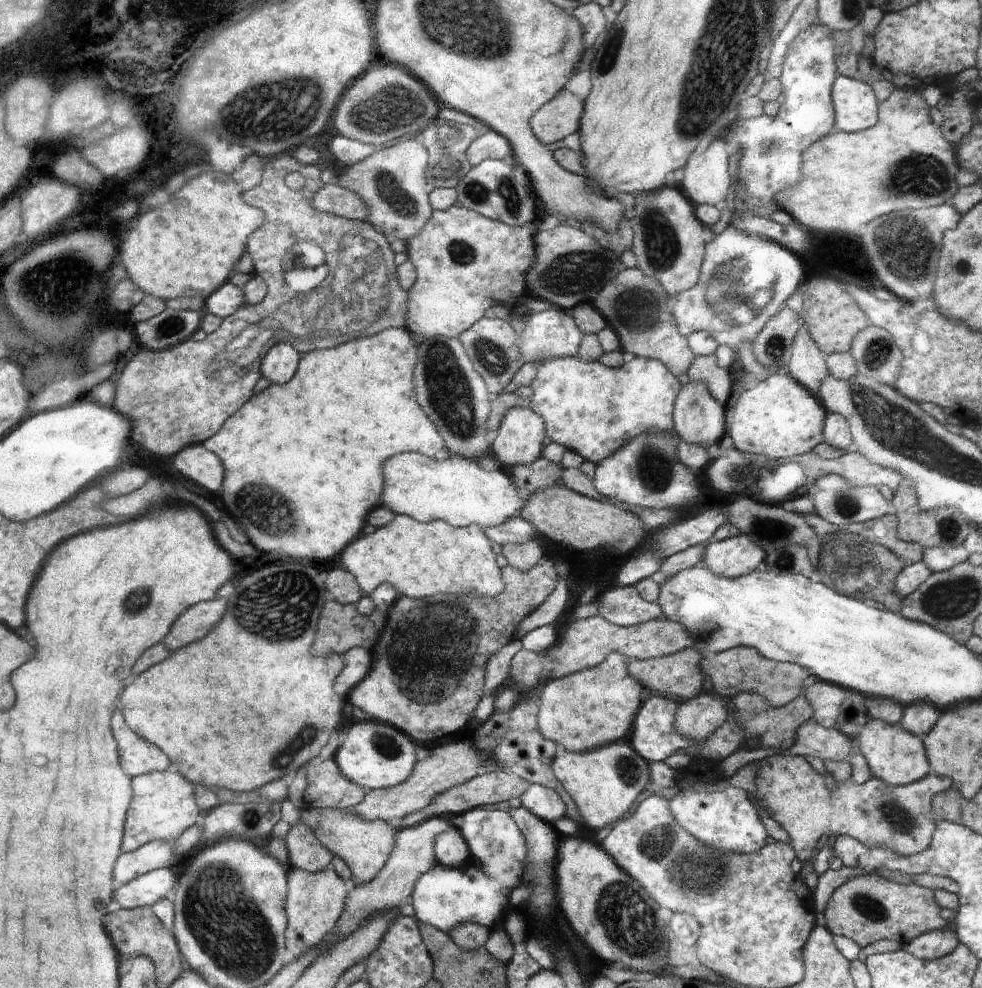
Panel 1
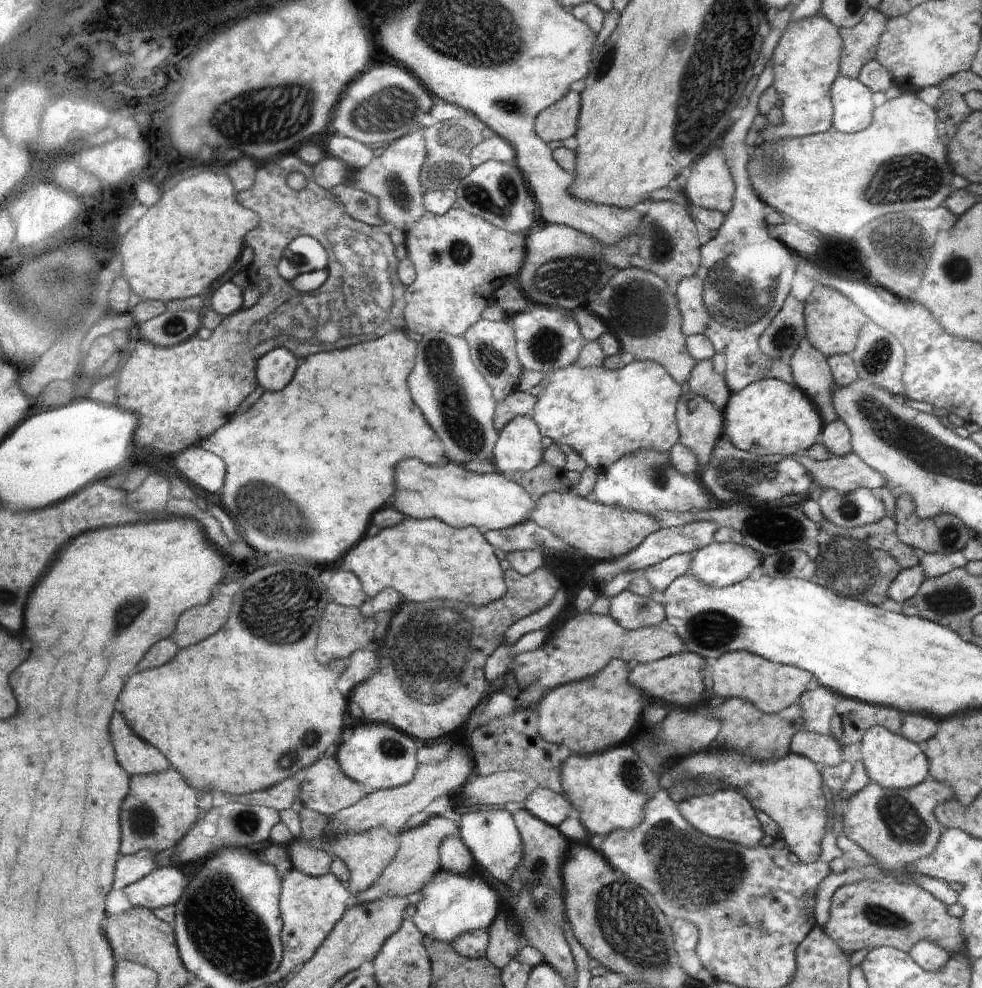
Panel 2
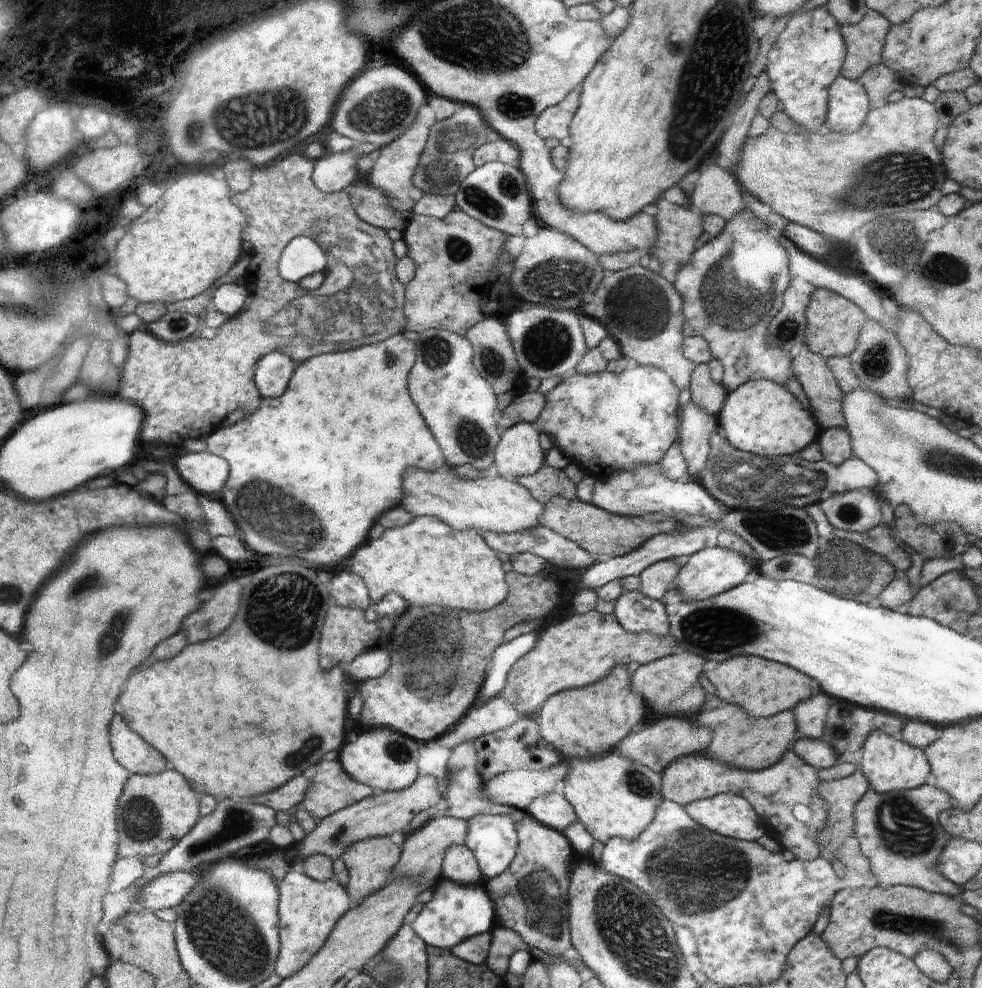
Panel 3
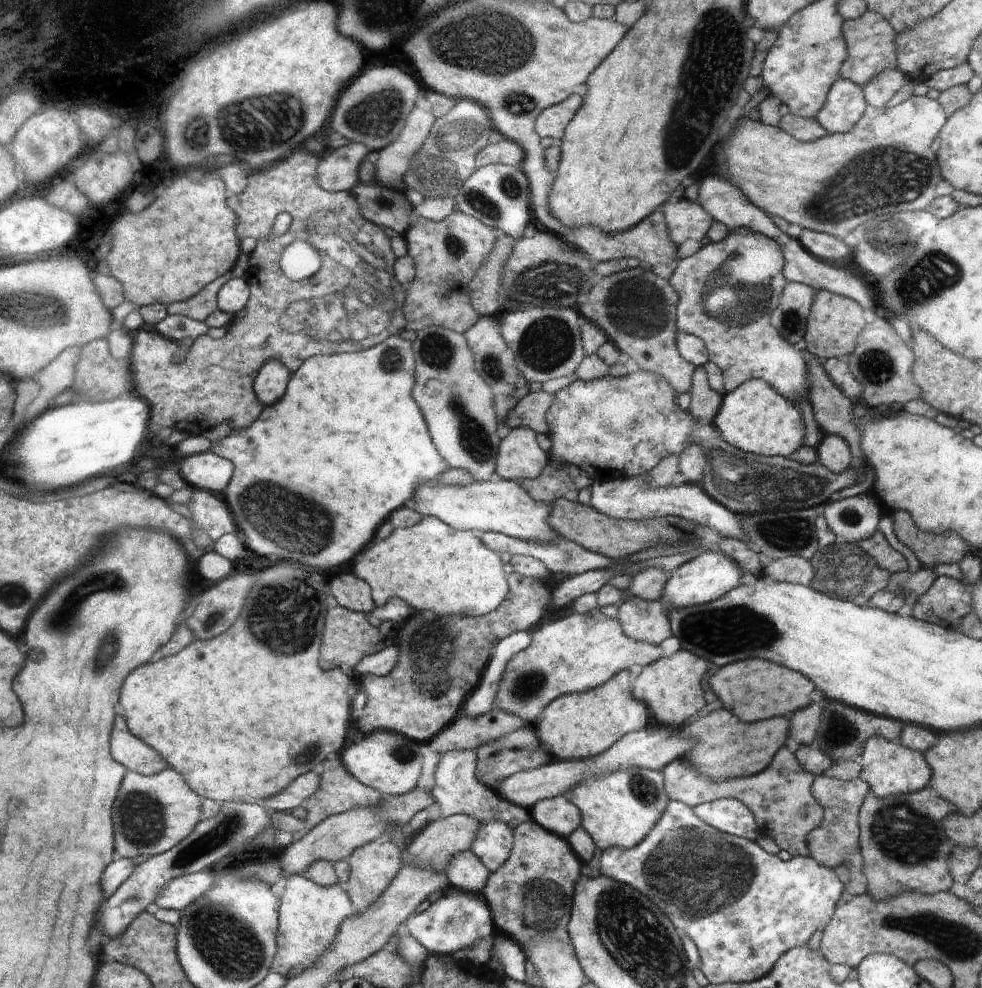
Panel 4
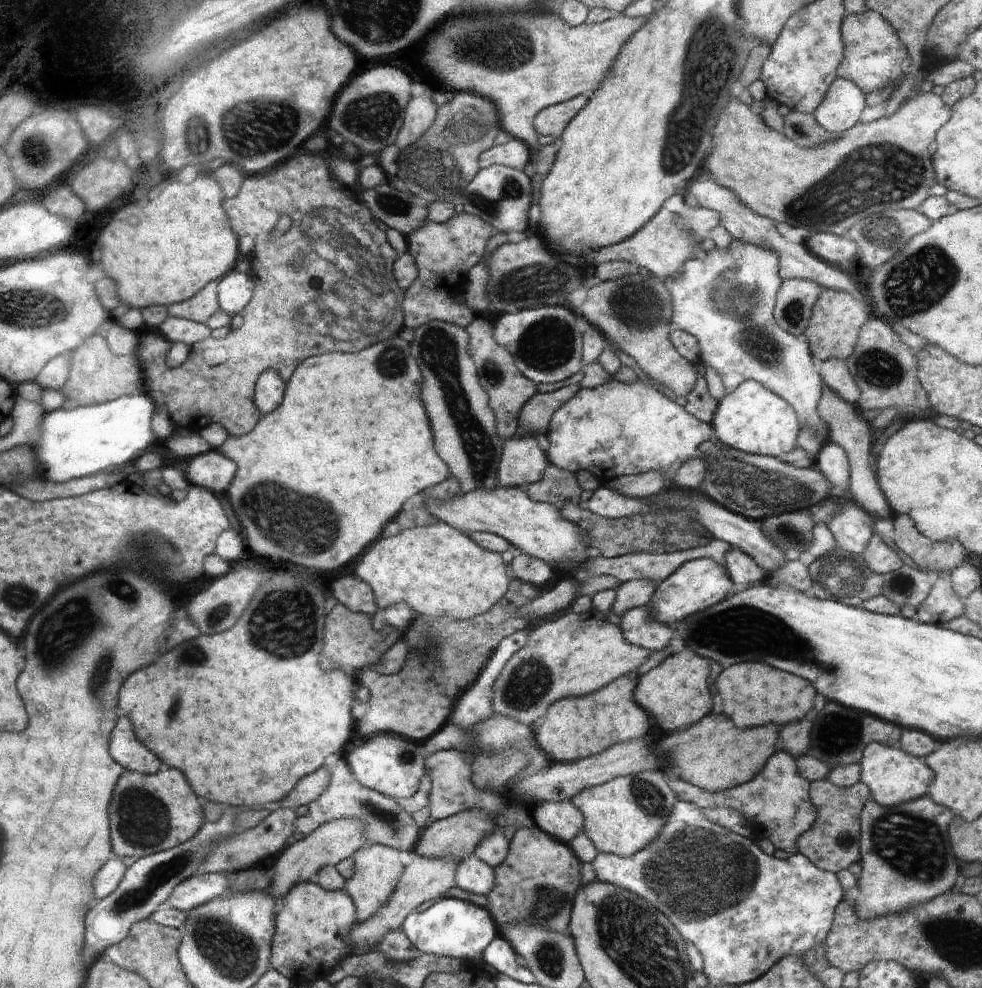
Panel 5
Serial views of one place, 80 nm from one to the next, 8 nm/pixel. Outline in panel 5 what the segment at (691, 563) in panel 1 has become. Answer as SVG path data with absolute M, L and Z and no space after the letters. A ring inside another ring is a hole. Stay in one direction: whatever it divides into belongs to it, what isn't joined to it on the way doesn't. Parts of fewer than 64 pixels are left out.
M630 580L621 583L616 590L616 599L610 611L618 616L628 612L630 608L645 606L652 600L652 594L657 588L656 582L646 582L646 580Z

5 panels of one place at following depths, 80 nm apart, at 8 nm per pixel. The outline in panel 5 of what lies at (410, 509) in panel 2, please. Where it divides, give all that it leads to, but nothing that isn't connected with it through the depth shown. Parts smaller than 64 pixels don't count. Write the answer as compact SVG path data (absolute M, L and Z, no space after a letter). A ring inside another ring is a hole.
M497 484L496 488L472 490L472 492L459 493L446 500L440 498L424 498L426 502L426 510L438 518L441 522L451 525L454 529L458 529L462 533L468 532L484 532L492 533L508 540L514 548L522 551L522 554L534 556L544 562L548 563L551 567L552 564L558 564L558 569L563 569L562 564L588 564L588 560L592 558L591 551L594 550L591 543L591 537L588 532L584 532L578 524L574 524L567 520L562 513L556 509L555 505L549 503L540 503L539 501L532 501L530 494L526 492L525 488L502 488Z

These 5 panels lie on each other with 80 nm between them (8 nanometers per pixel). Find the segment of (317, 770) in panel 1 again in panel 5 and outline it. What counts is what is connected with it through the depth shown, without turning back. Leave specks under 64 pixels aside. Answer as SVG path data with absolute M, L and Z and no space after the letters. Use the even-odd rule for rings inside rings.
M344 757L334 760L328 772L332 776L328 790L308 805L308 813L305 816L298 817L294 822L294 833L297 837L311 835L312 832L323 827L323 824L331 823L332 820L360 820L367 843L393 847L396 851L404 852L408 857L414 855L422 829L419 829L412 814L408 813L398 800L359 784L358 778L351 772Z

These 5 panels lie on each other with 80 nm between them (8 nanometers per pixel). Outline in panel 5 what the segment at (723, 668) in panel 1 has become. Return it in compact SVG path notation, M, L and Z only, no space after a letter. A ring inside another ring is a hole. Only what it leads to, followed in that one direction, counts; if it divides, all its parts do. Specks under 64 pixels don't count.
M744 662L722 670L716 678L716 688L722 696L726 716L732 716L732 720L736 720L740 728L756 728L764 724L783 727L798 722L806 718L806 714L812 710L812 698L817 692L810 681L776 670L762 662Z

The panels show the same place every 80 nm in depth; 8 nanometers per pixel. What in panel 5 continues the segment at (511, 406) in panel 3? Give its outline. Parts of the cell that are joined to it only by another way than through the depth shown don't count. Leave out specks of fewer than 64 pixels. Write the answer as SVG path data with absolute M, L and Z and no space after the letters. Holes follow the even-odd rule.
M570 384L564 386L555 392L546 392L546 394L537 393L532 396L531 401L523 408L523 412L518 419L521 426L533 434L546 433L550 426L551 417L558 408L564 404L570 403L575 396L579 395L581 384Z

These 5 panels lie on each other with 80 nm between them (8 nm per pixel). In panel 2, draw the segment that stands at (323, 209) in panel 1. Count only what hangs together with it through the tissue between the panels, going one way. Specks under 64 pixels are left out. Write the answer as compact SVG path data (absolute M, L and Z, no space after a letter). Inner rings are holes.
M350 181L336 185L330 192L339 200L343 209L357 221L384 226L383 219L379 217L379 201L375 196L356 188Z

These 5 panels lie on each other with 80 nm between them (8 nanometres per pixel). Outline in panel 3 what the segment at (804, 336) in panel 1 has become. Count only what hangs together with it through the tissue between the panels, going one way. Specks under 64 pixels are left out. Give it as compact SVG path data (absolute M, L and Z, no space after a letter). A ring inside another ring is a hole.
M806 344L792 360L792 376L800 382L811 410L820 426L825 429L844 427L841 409L843 392L836 382L826 359L812 352Z

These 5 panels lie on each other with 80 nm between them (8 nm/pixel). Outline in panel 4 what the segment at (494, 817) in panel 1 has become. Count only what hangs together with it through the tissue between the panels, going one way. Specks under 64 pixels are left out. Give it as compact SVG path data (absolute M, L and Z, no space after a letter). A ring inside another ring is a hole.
M480 821L469 849L485 864L489 873L496 872L508 860L513 847L513 829L506 821ZM446 892L441 898L432 901L426 910L407 919L402 929L416 937L429 953L450 957L452 953L471 947L479 940L492 937L492 928L494 928L492 913L482 893Z

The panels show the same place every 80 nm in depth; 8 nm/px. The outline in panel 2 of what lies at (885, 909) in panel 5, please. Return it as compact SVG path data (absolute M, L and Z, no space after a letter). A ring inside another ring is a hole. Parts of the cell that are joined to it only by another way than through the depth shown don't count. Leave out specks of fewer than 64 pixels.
M924 780L924 784L905 789L884 788L876 782L871 782L847 798L846 812L842 816L843 834L870 853L875 863L888 871L888 878L891 873L908 874L915 879L916 884L931 892L932 896L939 898L948 906L952 905L959 902L959 893L954 891L947 881L918 875L908 870L912 863L931 855L938 846L945 827L934 818L932 810L940 800L948 800L950 796L952 788L936 780Z

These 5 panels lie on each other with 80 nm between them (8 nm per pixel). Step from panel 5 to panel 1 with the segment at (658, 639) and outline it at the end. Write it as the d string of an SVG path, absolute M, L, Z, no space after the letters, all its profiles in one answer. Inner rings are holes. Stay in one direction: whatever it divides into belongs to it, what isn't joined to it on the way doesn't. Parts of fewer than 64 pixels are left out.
M616 585L610 587L609 590L604 592L600 599L597 600L598 614L604 617L612 624L620 625L621 627L629 627L637 624L647 623L649 620L662 618L663 609L660 608L658 602L652 603L645 601L640 597L635 585L623 587Z

